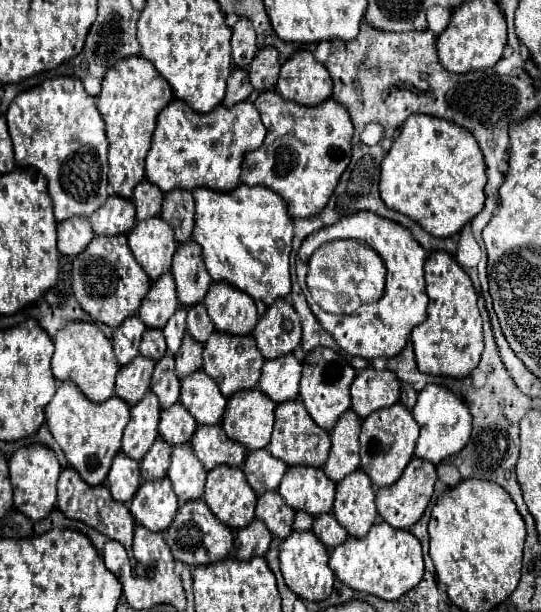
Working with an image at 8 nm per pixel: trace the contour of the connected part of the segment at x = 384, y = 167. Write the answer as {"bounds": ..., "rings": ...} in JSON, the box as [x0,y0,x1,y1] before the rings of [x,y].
{"bounds":[379,115,485,237],"rings":[[[411,115],[381,161],[379,195],[383,203],[411,217],[433,237],[451,237],[463,229],[485,203],[485,163],[475,137],[451,121]]]}

